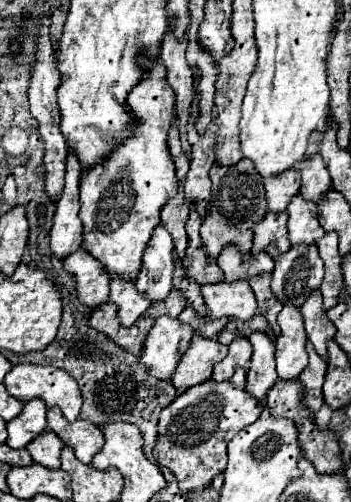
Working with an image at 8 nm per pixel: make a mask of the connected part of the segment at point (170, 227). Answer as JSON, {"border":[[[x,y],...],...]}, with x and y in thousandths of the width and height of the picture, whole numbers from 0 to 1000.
{"border":[[[516,382],[499,394],[487,394],[459,418],[459,446],[487,466],[510,514],[527,510],[527,494],[533,494],[533,462],[527,462],[533,426],[538,426],[538,406]]]}

